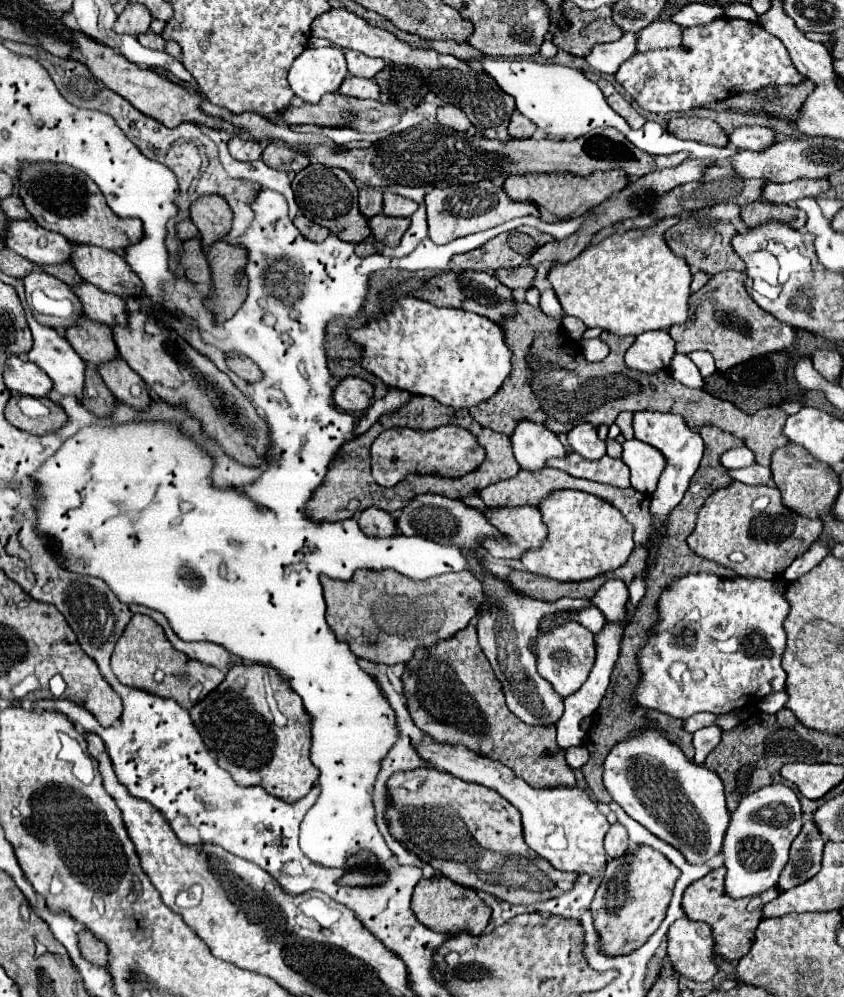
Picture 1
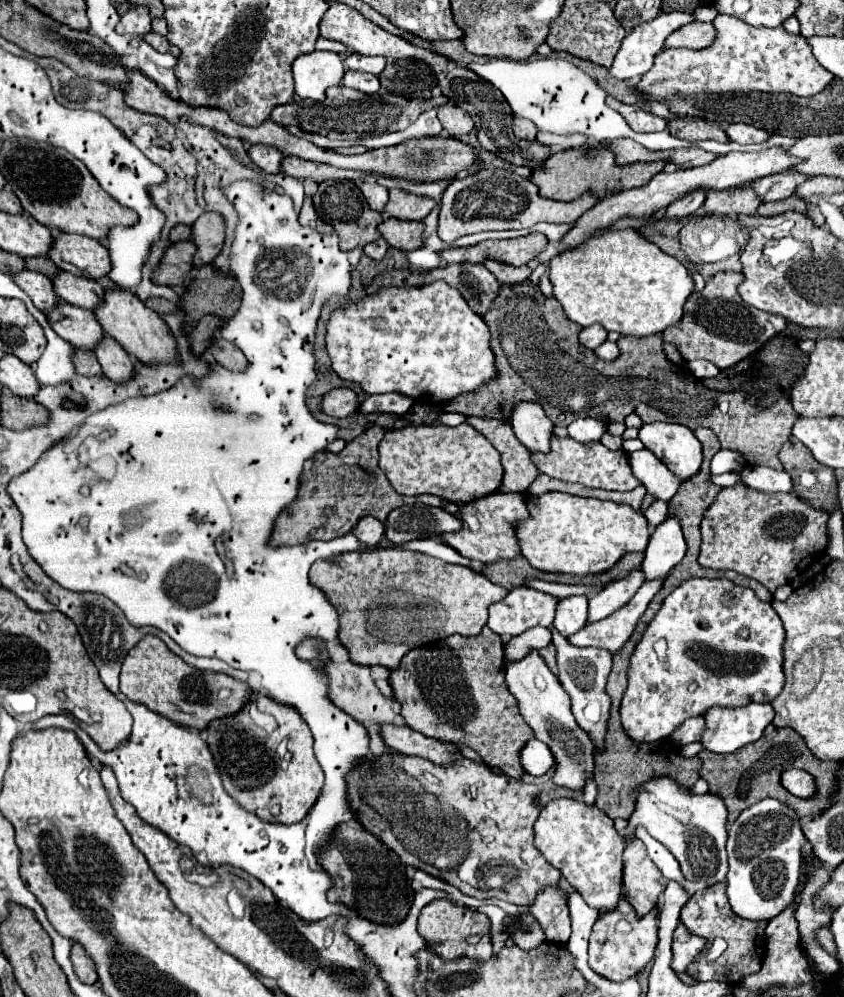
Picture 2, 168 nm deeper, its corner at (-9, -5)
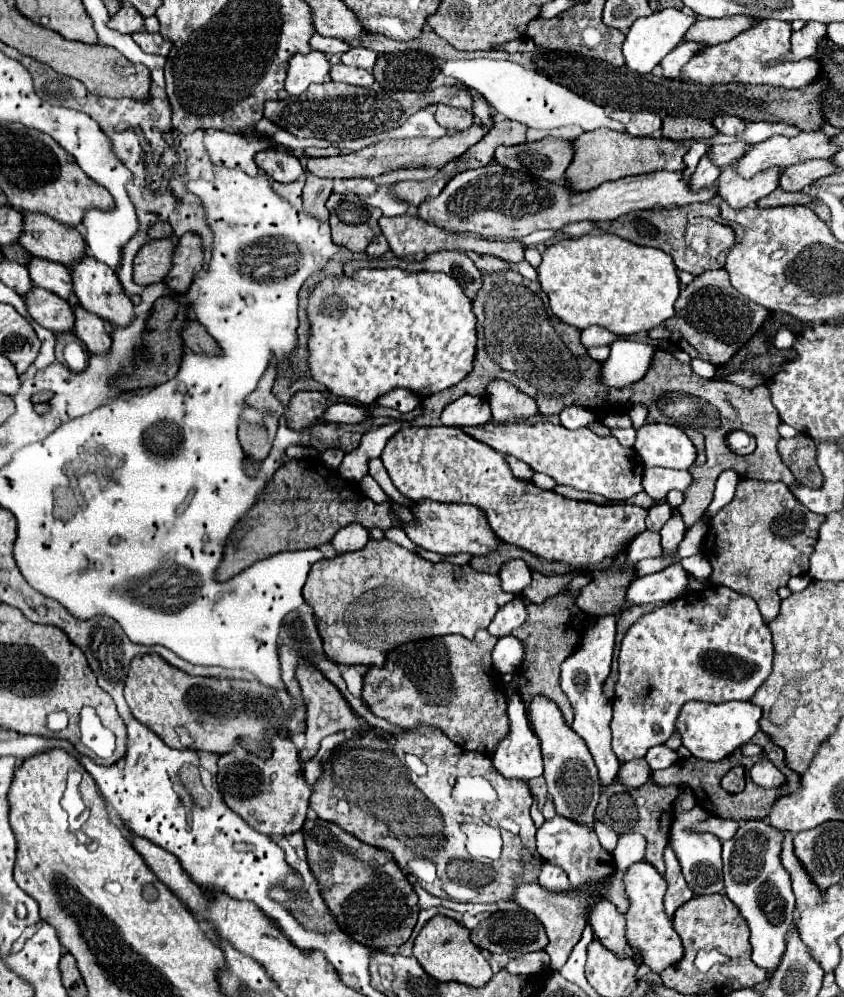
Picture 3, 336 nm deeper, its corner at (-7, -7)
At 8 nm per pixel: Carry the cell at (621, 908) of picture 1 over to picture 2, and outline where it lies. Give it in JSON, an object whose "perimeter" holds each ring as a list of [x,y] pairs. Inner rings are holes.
{"perimeter":[[[622,897],[618,909],[604,913],[590,935],[590,959],[588,965],[608,981],[624,981],[630,977],[636,977],[644,971],[648,961],[654,957],[656,941],[658,941],[658,909],[652,909],[650,915],[638,919],[632,905],[628,903],[626,897]]]}

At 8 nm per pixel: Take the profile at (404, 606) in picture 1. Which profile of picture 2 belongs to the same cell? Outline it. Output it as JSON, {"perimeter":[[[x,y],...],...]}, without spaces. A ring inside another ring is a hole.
{"perimeter":[[[402,547],[352,551],[336,555],[330,561],[316,561],[310,567],[310,583],[326,593],[328,601],[338,611],[338,639],[346,647],[350,661],[360,665],[382,665],[388,669],[396,669],[400,657],[430,641],[446,639],[454,633],[476,637],[488,621],[490,603],[500,601],[508,593],[508,589],[492,583],[488,577],[472,571],[470,567],[450,565]]]}

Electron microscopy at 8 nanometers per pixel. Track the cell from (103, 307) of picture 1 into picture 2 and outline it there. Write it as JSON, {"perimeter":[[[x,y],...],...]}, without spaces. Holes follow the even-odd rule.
{"perimeter":[[[58,271],[52,277],[52,285],[54,285],[54,293],[62,301],[84,309],[94,309],[104,297],[104,287],[98,285],[94,279],[78,277],[68,271]]]}

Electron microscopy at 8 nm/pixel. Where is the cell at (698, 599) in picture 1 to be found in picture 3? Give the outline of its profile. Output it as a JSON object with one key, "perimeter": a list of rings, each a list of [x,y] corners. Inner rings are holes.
{"perimeter":[[[710,585],[702,591],[688,593],[652,613],[642,615],[626,633],[620,647],[620,677],[616,683],[612,749],[626,763],[644,757],[654,745],[666,743],[674,731],[680,709],[688,701],[726,703],[748,701],[772,671],[772,633],[752,597],[740,595],[724,585]]]}

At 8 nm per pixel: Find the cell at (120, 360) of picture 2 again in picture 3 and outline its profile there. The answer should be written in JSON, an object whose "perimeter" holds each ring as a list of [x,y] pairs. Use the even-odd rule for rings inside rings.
{"perimeter":[[[78,305],[74,307],[74,311],[76,311],[76,331],[74,331],[74,335],[88,347],[88,351],[92,355],[108,353],[110,345],[112,345],[110,343],[112,337],[106,329],[106,323],[100,317],[88,313],[86,309],[82,309]]]}

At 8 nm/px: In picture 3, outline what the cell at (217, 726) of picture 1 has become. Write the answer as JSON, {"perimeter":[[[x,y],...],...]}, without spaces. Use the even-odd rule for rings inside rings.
{"perimeter":[[[272,729],[272,735],[268,737],[272,747],[272,755],[268,759],[254,755],[238,741],[232,751],[220,755],[216,779],[224,803],[252,829],[270,837],[282,837],[298,831],[304,825],[312,787],[300,771],[300,753],[292,739],[280,735],[276,729]]]}

